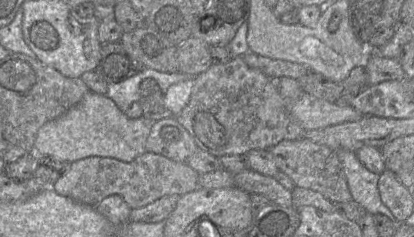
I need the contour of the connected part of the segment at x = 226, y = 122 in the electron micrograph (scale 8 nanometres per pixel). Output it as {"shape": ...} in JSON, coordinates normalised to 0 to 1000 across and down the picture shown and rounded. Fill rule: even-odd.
{"shape":[[[585,236],[563,241],[541,270],[512,270],[507,287],[471,325],[461,409],[449,451],[423,489],[428,511],[459,561],[481,629],[498,637],[527,667],[541,654],[594,654],[616,629],[650,633],[684,591],[720,591],[737,578],[739,553],[703,494],[703,460],[734,397],[720,338],[700,325],[657,325],[630,295],[601,283]]]}

